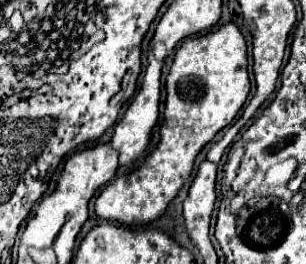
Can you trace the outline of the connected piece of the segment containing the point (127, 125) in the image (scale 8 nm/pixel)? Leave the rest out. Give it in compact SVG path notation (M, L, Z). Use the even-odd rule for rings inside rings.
M153 55L147 57L147 69L145 69L145 77L141 83L141 89L137 91L135 99L131 101L131 105L127 107L125 115L121 117L121 121L115 125L113 137L111 137L111 145L113 149L119 151L119 163L121 165L129 165L131 161L135 161L149 145L149 137L151 137L151 129L155 127L157 119L159 119L159 95L161 95L161 67L163 61L157 61Z

